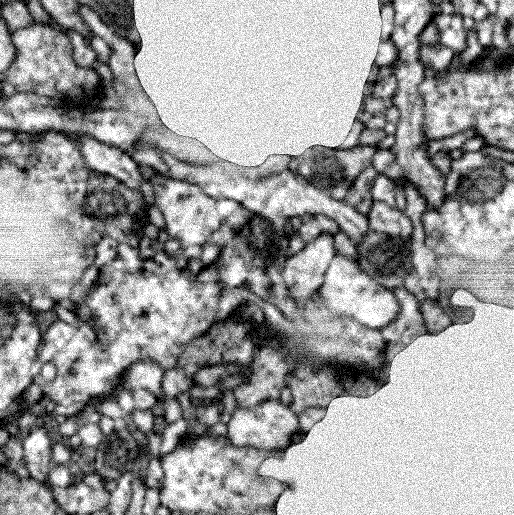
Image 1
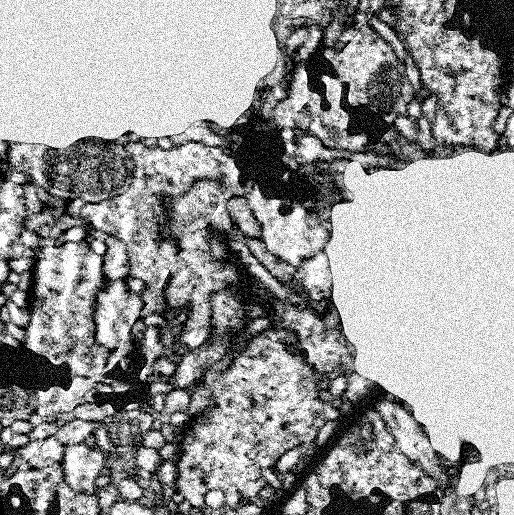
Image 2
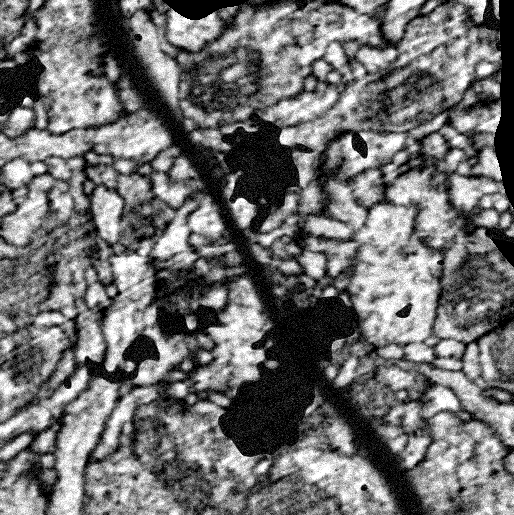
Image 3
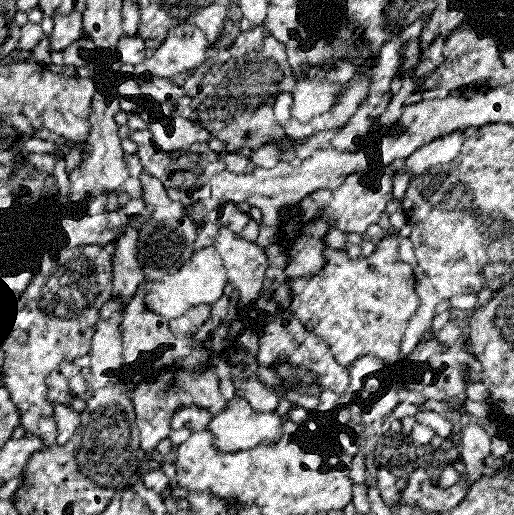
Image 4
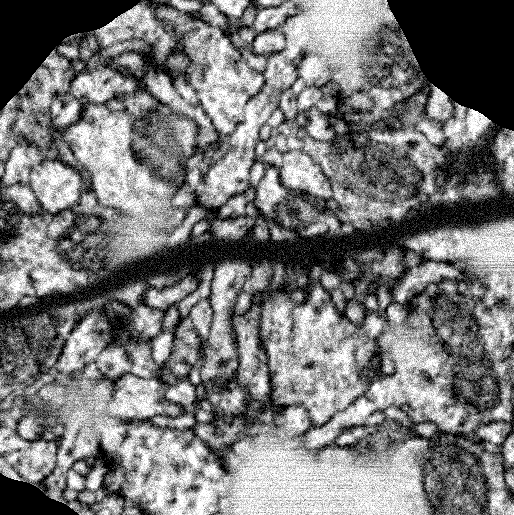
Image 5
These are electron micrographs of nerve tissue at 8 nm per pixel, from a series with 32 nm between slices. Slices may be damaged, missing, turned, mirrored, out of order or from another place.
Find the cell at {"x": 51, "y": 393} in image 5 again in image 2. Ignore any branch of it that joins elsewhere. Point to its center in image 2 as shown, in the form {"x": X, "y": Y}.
{"x": 41, "y": 223}

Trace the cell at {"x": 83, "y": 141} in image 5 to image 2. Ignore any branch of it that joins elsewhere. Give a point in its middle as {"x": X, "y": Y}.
{"x": 358, "y": 85}

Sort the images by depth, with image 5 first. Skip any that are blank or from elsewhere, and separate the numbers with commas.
5, 3, 4, 1, 2

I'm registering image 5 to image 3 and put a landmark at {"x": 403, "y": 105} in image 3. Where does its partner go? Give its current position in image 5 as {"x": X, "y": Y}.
{"x": 32, "y": 354}

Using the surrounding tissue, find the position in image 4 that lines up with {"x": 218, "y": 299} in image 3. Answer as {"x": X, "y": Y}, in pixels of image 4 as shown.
{"x": 309, "y": 263}

